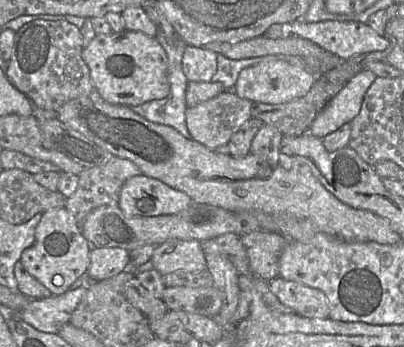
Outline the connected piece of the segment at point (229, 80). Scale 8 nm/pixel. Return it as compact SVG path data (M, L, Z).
M218 54L217 71L211 78L211 82L219 82L225 89L233 89L241 70L261 62L272 62L275 60L285 60L291 65L305 67L304 58L301 56L266 55L255 58L230 59L224 55Z

